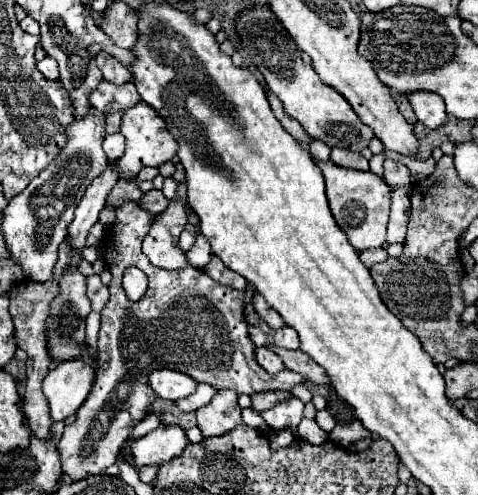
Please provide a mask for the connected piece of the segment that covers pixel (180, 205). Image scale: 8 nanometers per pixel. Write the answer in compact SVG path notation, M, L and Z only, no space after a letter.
M178 185L176 199L170 201L168 209L156 219L142 243L144 255L152 265L160 269L184 269L188 267L186 253L178 247L178 237L188 225L192 207L186 199L186 185Z

